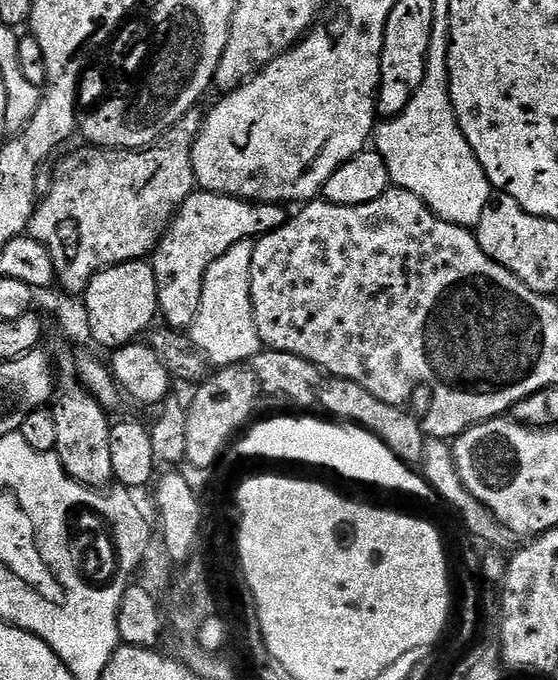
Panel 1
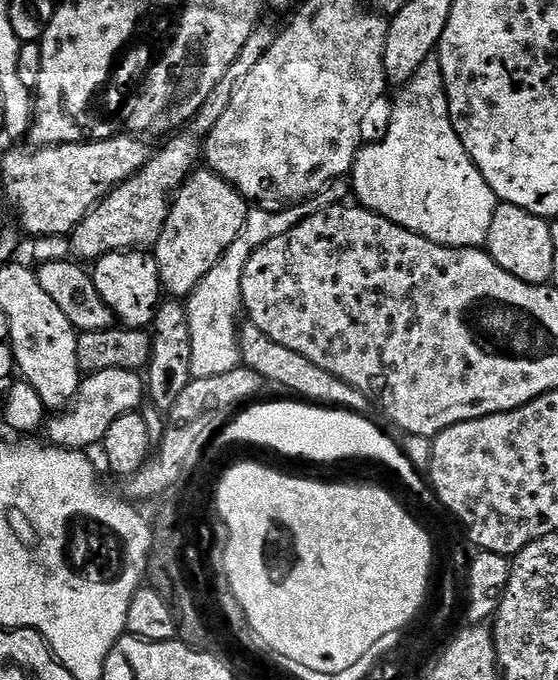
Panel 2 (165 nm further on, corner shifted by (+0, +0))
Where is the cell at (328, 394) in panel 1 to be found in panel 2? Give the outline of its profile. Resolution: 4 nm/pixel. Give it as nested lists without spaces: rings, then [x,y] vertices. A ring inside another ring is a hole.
[[[250,322],[241,323],[240,326],[240,358],[243,367],[262,374],[264,380],[267,376],[272,376],[273,379],[279,380],[279,385],[285,393],[297,392],[300,395],[297,397],[313,405],[331,406],[337,410],[361,414],[369,411],[368,399],[358,390],[354,390],[354,386],[334,378],[334,374],[328,373],[322,367],[311,364],[302,354],[294,354],[294,350],[286,350],[286,346],[278,346],[278,342],[266,338],[266,334],[262,334],[262,330],[258,330],[258,326]]]

